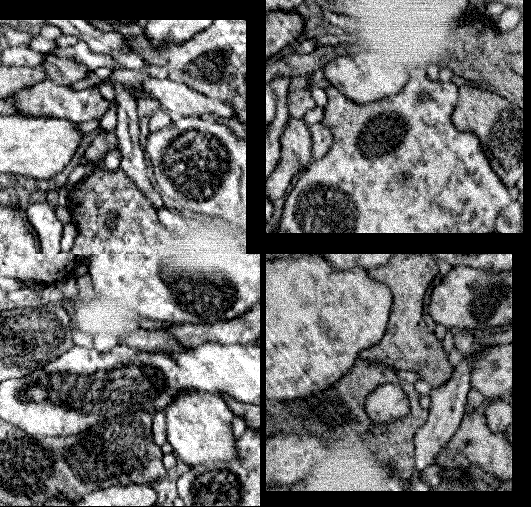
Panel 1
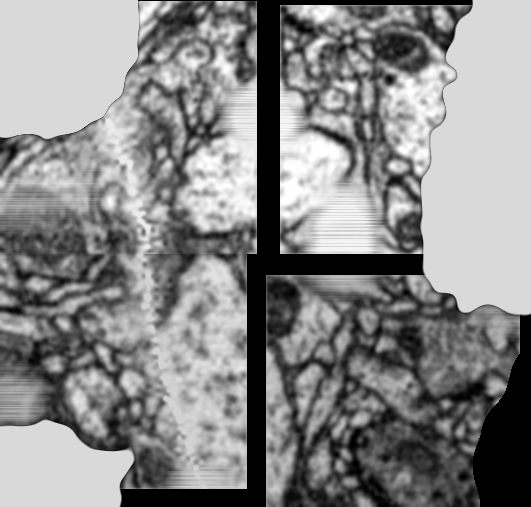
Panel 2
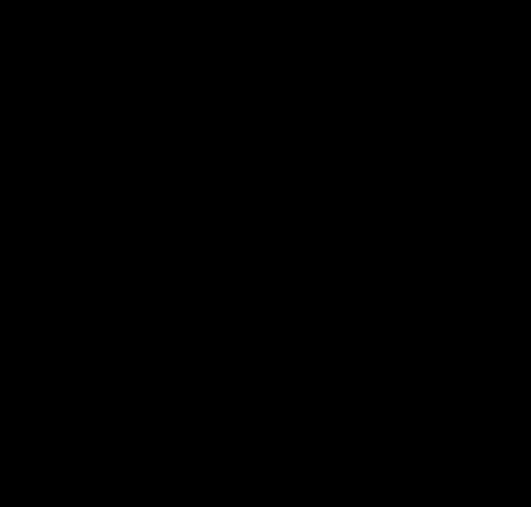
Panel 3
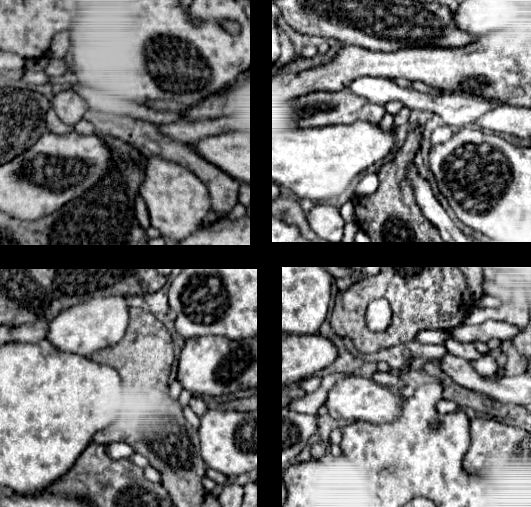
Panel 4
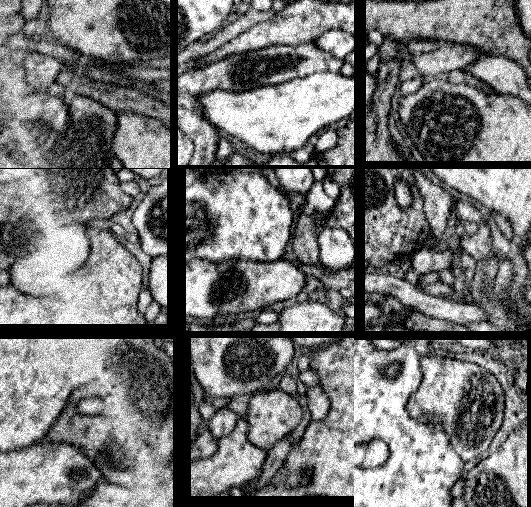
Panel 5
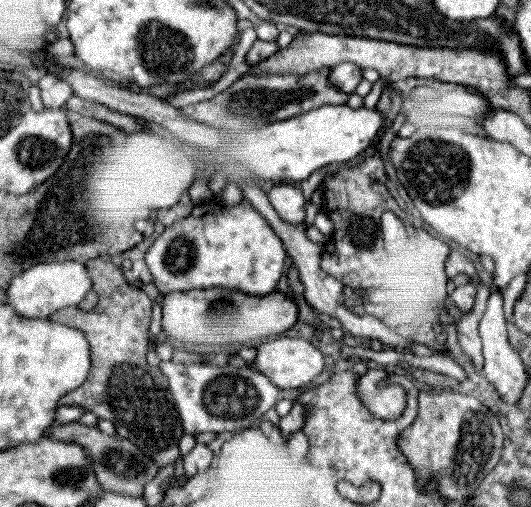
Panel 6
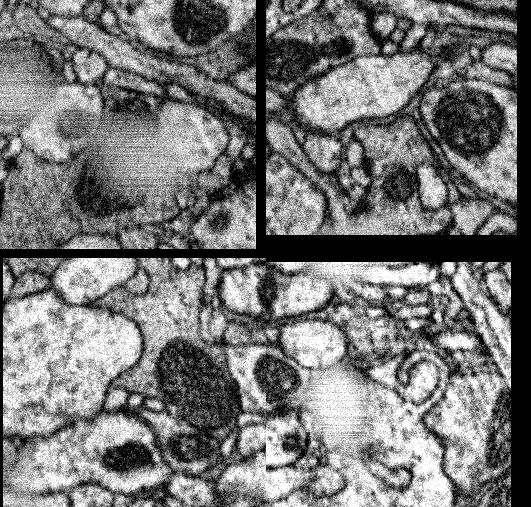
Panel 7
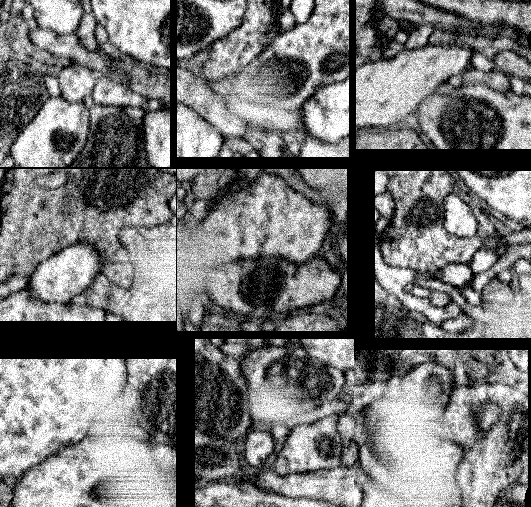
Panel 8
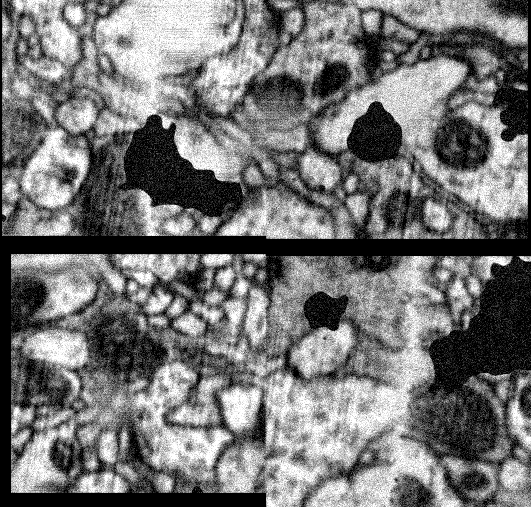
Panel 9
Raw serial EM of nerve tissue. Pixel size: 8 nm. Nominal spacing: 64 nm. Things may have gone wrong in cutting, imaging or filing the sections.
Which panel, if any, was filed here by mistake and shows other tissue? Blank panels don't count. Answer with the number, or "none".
2

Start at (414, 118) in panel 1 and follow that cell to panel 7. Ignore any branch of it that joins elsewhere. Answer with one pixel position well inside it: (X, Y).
(392, 429)

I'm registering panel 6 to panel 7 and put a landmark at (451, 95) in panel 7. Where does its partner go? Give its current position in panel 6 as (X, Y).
(416, 144)

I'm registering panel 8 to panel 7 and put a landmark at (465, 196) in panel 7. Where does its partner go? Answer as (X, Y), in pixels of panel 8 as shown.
(489, 222)

